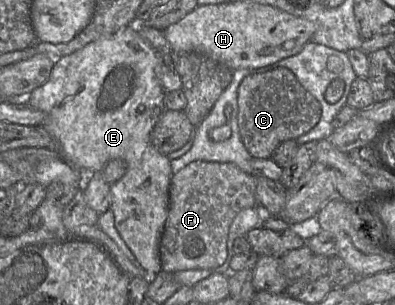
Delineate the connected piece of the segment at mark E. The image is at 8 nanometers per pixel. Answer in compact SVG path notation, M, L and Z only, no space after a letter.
M136 22L132 25L123 27L115 34L96 40L89 43L82 49L64 56L60 59L55 60L54 68L50 74L48 80L41 86L35 88L28 96L23 98L25 102L31 107L40 110L45 115L45 120L43 126L50 133L55 142L55 149L61 154L61 156L70 162L72 165L78 169L84 171L85 178L90 173L98 172L103 169L107 162L112 159L122 159L127 164L127 170L124 176L118 181L114 182L110 186L111 195L111 205L110 209L114 214L114 224L127 244L132 253L134 254L136 260L140 266L147 270L148 272L157 274L162 270L161 260L160 260L160 239L164 230L165 221L168 216L169 208L169 187L171 182L171 177L173 175L170 159L167 156L161 154L151 143L150 135L151 132L158 121L159 117L163 113L165 108L165 94L166 91L163 89L160 83L160 63L161 59L156 51L140 36L138 33L138 26Z

